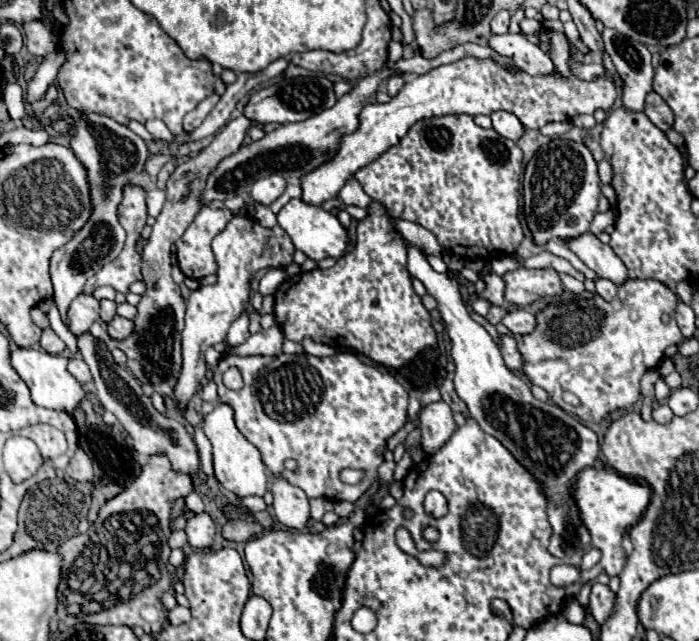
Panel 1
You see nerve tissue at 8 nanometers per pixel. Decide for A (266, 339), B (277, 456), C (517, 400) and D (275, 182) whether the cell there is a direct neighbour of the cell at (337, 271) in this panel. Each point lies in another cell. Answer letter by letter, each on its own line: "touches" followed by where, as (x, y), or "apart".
A: touches (281, 330)
B: touches (364, 358)
C: touches (406, 259)
D: apart

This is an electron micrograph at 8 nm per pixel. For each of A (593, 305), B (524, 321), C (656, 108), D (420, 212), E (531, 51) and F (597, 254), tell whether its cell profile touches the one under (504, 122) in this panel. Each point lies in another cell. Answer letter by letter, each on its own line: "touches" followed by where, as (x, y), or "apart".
A: apart
B: apart
C: apart
D: touches (503, 135)
E: apart
F: apart

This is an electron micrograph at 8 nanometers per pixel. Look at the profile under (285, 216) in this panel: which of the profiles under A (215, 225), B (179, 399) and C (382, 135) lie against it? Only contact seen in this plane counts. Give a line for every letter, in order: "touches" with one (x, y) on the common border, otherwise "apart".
A: apart
B: touches (291, 239)
C: touches (309, 203)

